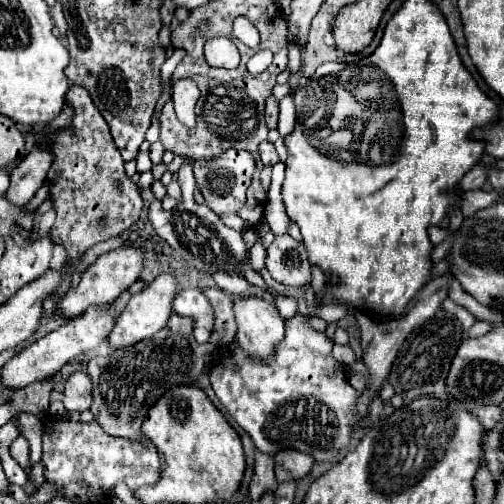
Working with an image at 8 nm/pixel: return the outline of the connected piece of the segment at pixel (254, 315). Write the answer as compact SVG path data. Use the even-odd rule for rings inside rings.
M255 297L235 301L237 343L249 355L263 361L273 359L277 343L285 337L285 321L275 305Z

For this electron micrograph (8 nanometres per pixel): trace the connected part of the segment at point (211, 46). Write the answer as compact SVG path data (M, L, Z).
M215 37L215 39L207 39L207 43L205 43L205 59L213 67L235 69L235 67L239 67L241 57L231 39Z

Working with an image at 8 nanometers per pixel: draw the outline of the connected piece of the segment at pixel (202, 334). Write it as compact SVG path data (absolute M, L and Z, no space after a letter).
M185 289L177 293L173 309L179 315L193 319L193 337L197 343L207 343L213 333L213 307L201 289Z

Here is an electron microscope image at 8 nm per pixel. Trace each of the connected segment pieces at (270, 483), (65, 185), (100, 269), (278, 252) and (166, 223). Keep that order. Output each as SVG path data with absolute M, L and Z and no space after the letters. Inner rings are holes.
M259 453L255 455L255 475L249 485L249 499L259 501L267 491L277 491L277 477L273 471L273 457Z
M73 85L67 93L67 105L75 107L73 131L67 127L47 139L47 145L55 155L47 181L51 181L49 193L57 211L57 221L51 227L53 241L67 249L69 259L77 259L89 247L121 235L137 223L143 199L139 187L127 177L123 167L125 161L113 143L103 115L97 111L87 91ZM103 217L107 219L105 225L99 223Z
M123 245L115 251L103 253L91 267L87 267L83 271L77 289L67 291L65 299L59 303L61 315L77 317L91 305L103 305L103 303L115 301L123 291L127 291L137 281L141 269L143 269L143 255L145 255L145 249L135 247L135 245Z
M277 235L275 241L271 243L271 247L267 249L267 257L265 257L265 265L267 271L271 273L271 277L283 285L295 285L295 287L303 287L311 283L311 263L307 259L307 251L303 247L301 241L295 241L291 235Z
M185 163L179 169L179 185L183 191L183 199L181 203L171 209L165 211L161 205L153 203L149 207L149 221L153 225L153 229L157 231L157 235L167 241L183 261L187 261L191 267L213 275L217 271L225 271L225 273L235 273L239 277L243 277L243 263L247 259L247 245L243 241L243 235L231 227L227 227L219 215L215 215L207 205L197 205L193 199L193 191L197 187L193 171L191 171L191 163Z

